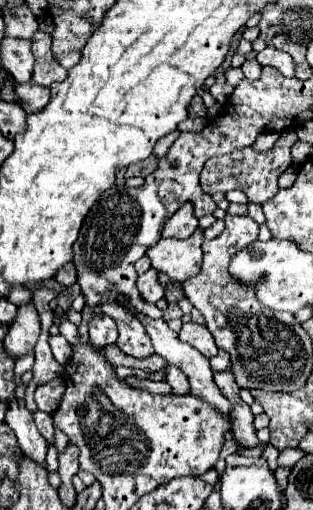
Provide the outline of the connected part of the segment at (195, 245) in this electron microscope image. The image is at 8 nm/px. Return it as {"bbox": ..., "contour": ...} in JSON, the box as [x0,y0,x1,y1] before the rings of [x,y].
{"bbox":[145,227,203,281],"contour":[[[197,227],[189,239],[161,239],[145,255],[155,271],[165,273],[175,281],[185,281],[201,269],[201,243],[203,229]]]}

